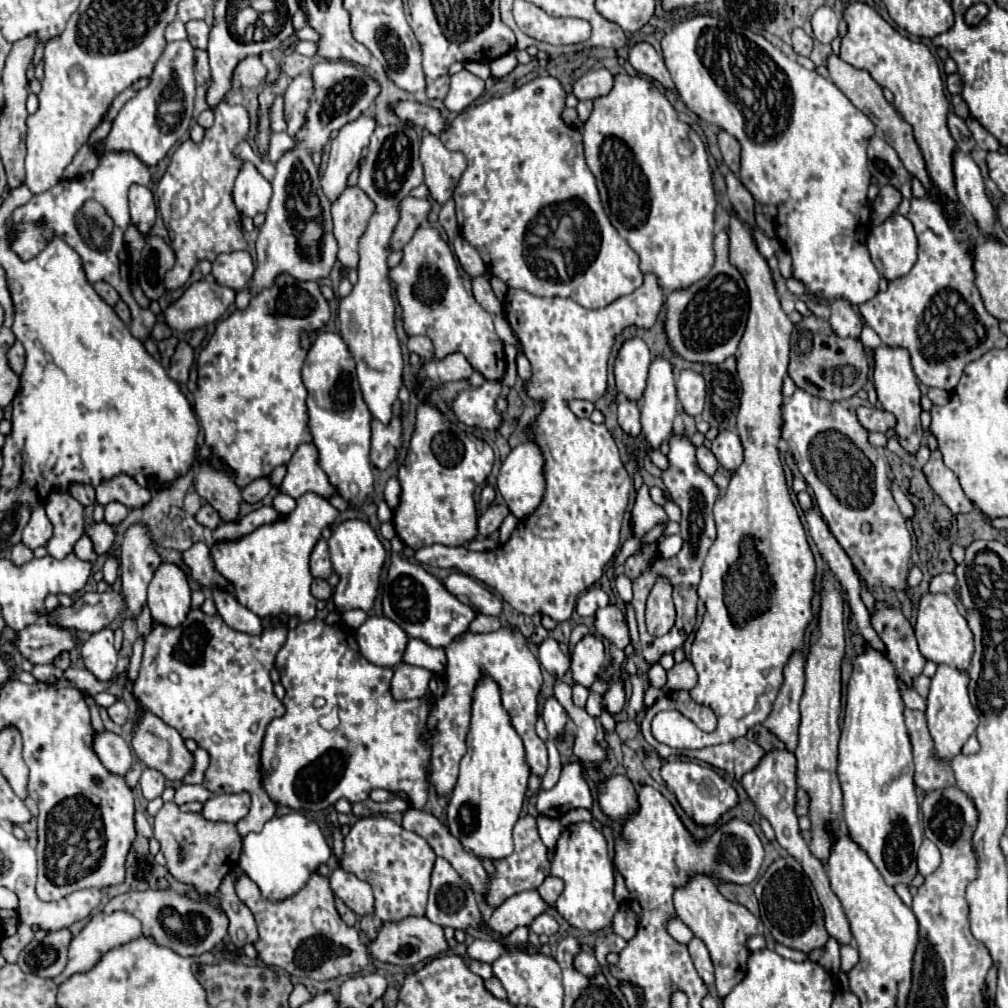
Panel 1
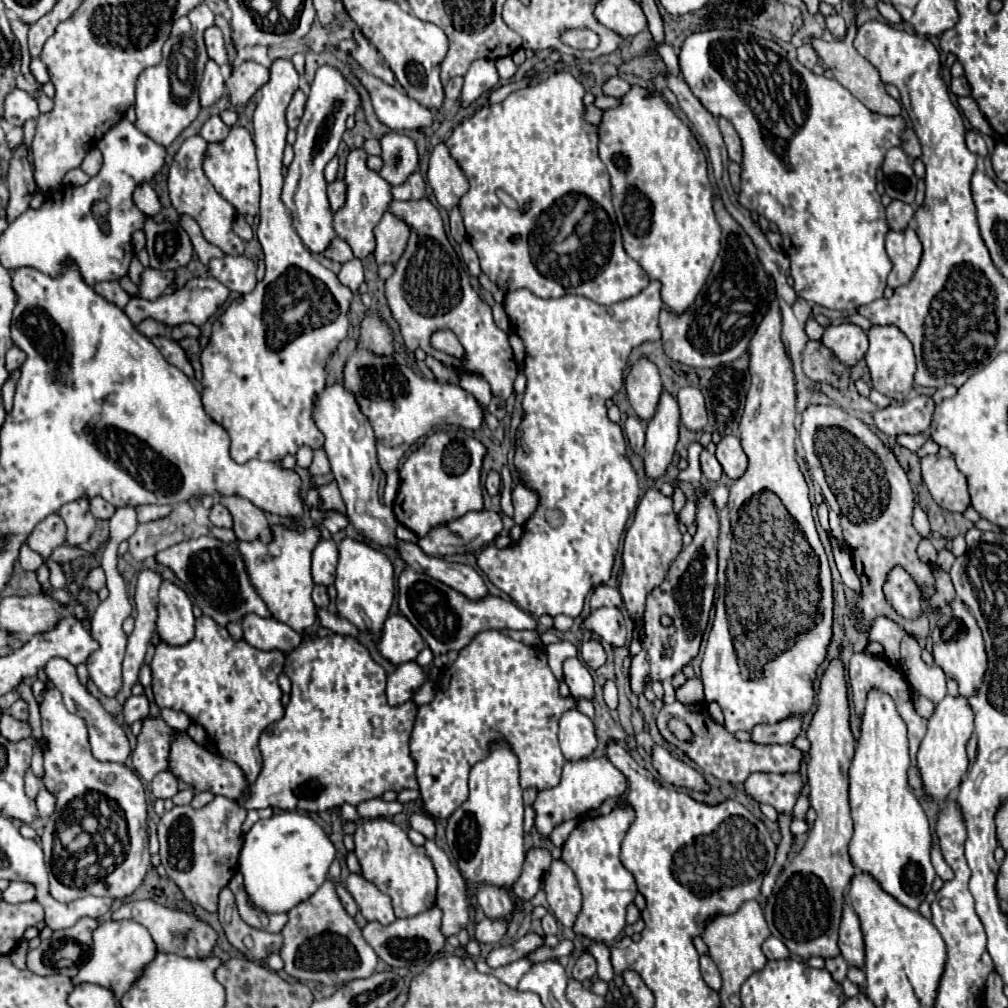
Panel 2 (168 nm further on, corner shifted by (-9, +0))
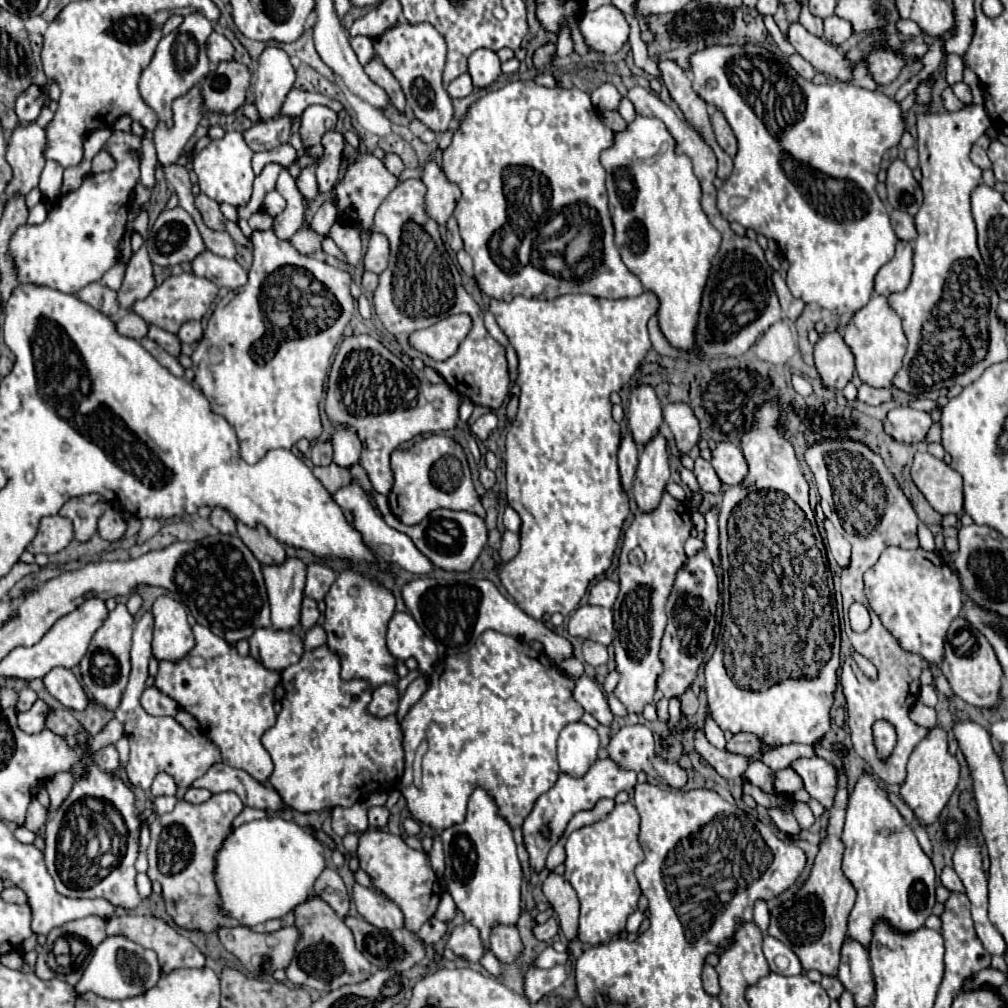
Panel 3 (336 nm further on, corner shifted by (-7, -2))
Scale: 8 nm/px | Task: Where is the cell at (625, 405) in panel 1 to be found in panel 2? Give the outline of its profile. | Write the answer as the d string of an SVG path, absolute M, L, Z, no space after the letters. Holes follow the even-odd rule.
M628 416L624 432L628 436L628 442L636 454L642 454L644 450L644 436L646 436L646 426L638 416Z

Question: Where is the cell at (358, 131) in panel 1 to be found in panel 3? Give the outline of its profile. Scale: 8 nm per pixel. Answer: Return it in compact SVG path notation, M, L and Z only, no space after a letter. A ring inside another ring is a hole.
M324 202L324 204L318 208L318 212L314 214L314 218L312 218L312 222L310 222L310 230L316 232L316 234L320 234L320 236L324 236L324 234L330 232L332 224L336 222L336 218L338 218L336 206L330 204L330 202Z

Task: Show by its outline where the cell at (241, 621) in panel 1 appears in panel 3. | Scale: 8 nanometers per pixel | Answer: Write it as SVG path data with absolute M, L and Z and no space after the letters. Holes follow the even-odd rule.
M262 628L252 634L250 642L250 656L258 660L264 668L282 672L286 666L292 666L304 654L304 644L300 636L292 634L290 630L272 630Z

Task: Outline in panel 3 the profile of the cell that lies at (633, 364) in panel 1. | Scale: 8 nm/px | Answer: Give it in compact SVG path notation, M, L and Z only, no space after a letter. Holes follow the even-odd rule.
M638 386L630 396L628 428L634 436L634 442L644 446L648 444L662 424L662 406L650 386Z

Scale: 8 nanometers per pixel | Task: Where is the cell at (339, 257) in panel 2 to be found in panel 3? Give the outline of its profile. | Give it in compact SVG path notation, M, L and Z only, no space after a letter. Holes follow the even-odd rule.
M302 226L302 228L290 238L290 244L292 244L300 254L314 254L314 252L322 250L320 242L322 242L322 238L318 238L318 234L310 234L308 226Z

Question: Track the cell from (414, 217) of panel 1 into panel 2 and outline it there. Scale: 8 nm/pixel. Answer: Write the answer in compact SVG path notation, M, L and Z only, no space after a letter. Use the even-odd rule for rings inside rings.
M386 212L382 220L376 224L374 236L376 236L376 250L374 250L376 262L378 264L398 262L406 250L410 238L410 226L396 214Z

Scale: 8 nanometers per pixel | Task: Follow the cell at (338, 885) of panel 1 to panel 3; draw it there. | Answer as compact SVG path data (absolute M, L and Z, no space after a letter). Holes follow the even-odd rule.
M354 884L352 898L360 916L364 916L372 926L380 930L396 930L404 926L402 910L392 900L372 892L370 888Z

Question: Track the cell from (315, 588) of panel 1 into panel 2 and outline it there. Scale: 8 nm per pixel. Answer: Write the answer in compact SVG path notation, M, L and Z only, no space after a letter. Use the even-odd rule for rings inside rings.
M314 586L314 592L312 592L312 600L316 604L316 608L326 608L330 604L330 598L328 598L328 592L326 592L326 586Z

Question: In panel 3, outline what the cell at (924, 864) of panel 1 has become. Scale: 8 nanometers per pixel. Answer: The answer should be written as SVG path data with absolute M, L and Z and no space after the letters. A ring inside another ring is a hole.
M946 866L944 870L942 870L942 874L940 874L940 880L942 880L942 884L944 884L944 888L948 888L950 892L966 892L964 890L964 884L962 884L962 880L958 878L958 874L954 872L954 868L952 866Z

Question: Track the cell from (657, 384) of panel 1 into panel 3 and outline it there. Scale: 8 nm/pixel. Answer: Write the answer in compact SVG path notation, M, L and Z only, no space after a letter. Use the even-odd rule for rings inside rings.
M658 434L640 452L640 464L632 490L640 512L652 512L660 504L668 476L670 468L666 454L666 438Z

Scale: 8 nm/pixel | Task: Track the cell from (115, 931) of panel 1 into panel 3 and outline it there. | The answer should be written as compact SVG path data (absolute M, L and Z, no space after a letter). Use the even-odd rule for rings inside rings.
M110 936L94 950L88 968L84 970L80 982L76 984L76 992L78 994L94 992L96 996L102 996L102 998L124 1000L128 996L140 996L146 990L154 988L158 978L160 978L160 966L158 966L156 954L152 950L140 948L138 944L130 942L128 938ZM122 952L136 952L136 954L122 954Z

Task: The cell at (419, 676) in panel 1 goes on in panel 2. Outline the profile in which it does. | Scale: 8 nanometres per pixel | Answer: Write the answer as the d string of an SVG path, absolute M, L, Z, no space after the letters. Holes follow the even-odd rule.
M406 662L400 664L390 676L386 686L386 696L392 706L404 704L412 700L414 692L422 688L422 684L428 680L426 670L418 662Z

